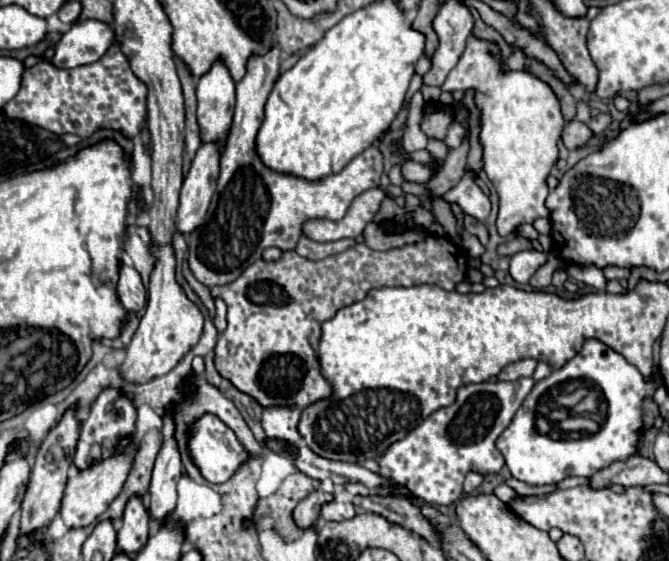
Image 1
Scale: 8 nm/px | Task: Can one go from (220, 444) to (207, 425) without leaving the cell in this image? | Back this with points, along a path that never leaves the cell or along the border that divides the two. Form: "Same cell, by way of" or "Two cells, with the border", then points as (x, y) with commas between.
Same cell, by way of (216, 444), (202, 430)

